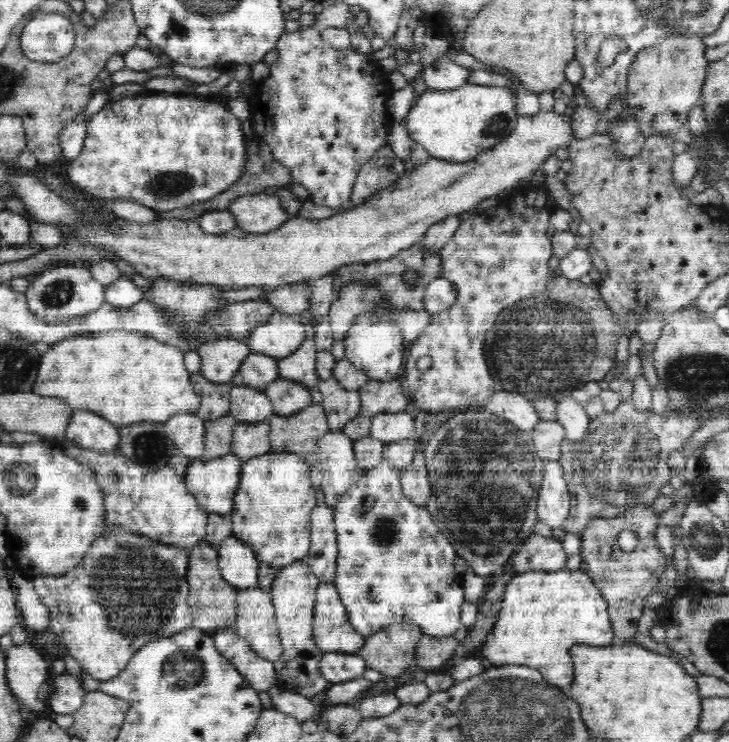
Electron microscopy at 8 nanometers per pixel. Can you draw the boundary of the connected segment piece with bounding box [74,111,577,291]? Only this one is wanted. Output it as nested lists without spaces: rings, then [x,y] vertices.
[[[541,111],[533,116],[520,115],[514,130],[500,144],[481,152],[474,160],[453,162],[430,158],[426,164],[414,166],[416,170],[410,172],[410,176],[404,174],[394,184],[373,194],[358,206],[347,206],[330,218],[306,220],[305,217],[294,216],[276,230],[262,234],[242,232],[238,227],[233,228],[234,232],[223,235],[209,234],[201,229],[201,217],[192,220],[159,217],[158,220],[147,221],[146,224],[112,218],[112,222],[116,224],[114,232],[102,230],[104,226],[94,226],[90,230],[80,228],[74,234],[74,239],[110,250],[114,255],[132,264],[137,272],[150,280],[154,280],[156,276],[169,276],[170,280],[197,280],[198,284],[216,284],[217,288],[224,291],[252,286],[273,291],[286,284],[318,280],[344,265],[394,258],[402,250],[420,243],[430,226],[438,221],[452,215],[460,215],[462,212],[473,211],[482,200],[527,184],[535,171],[556,152],[556,148],[566,148],[572,140],[577,139],[570,127],[572,122],[573,118],[569,111],[566,114]]]

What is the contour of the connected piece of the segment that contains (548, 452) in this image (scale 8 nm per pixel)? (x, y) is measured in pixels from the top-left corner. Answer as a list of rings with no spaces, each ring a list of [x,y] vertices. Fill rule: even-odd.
[[[541,420],[532,430],[534,449],[540,459],[559,461],[566,429],[563,424]]]

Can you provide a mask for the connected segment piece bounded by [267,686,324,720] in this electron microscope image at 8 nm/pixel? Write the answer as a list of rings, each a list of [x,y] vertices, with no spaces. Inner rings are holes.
[[[276,686],[269,688],[267,691],[272,708],[290,714],[299,720],[304,717],[308,720],[318,720],[324,708],[323,705],[314,705],[311,698],[306,699],[301,694],[288,692]]]

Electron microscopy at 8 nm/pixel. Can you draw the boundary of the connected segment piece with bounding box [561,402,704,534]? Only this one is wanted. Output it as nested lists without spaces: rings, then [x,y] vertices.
[[[633,402],[620,403],[614,412],[604,412],[591,419],[586,436],[576,442],[576,460],[567,485],[571,509],[561,527],[568,534],[578,534],[592,519],[614,518],[632,507],[650,506],[668,482],[672,467],[668,454],[680,450],[702,422],[696,414],[666,412],[654,416],[645,410],[642,412]]]

